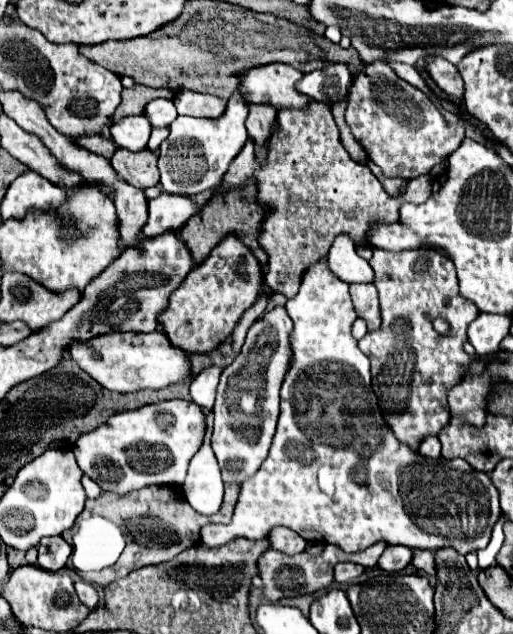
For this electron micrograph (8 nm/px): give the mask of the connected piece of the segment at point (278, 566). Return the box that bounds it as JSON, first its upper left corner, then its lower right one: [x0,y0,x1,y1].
[260,544,386,602]

